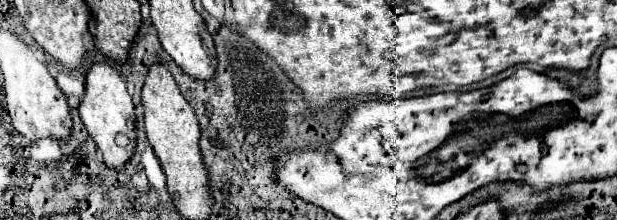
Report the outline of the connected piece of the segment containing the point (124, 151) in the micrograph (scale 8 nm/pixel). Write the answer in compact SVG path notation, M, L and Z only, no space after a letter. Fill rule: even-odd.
M93 65L89 75L87 75L87 83L85 83L85 97L79 105L79 117L89 133L89 137L95 141L95 145L99 147L99 151L103 153L103 161L109 169L123 169L125 163L133 157L135 153L135 137L137 137L137 127L135 127L135 107L131 101L131 95L127 93L127 83L125 79L109 65ZM123 133L129 137L129 145L127 147L119 147L115 143L115 137Z

